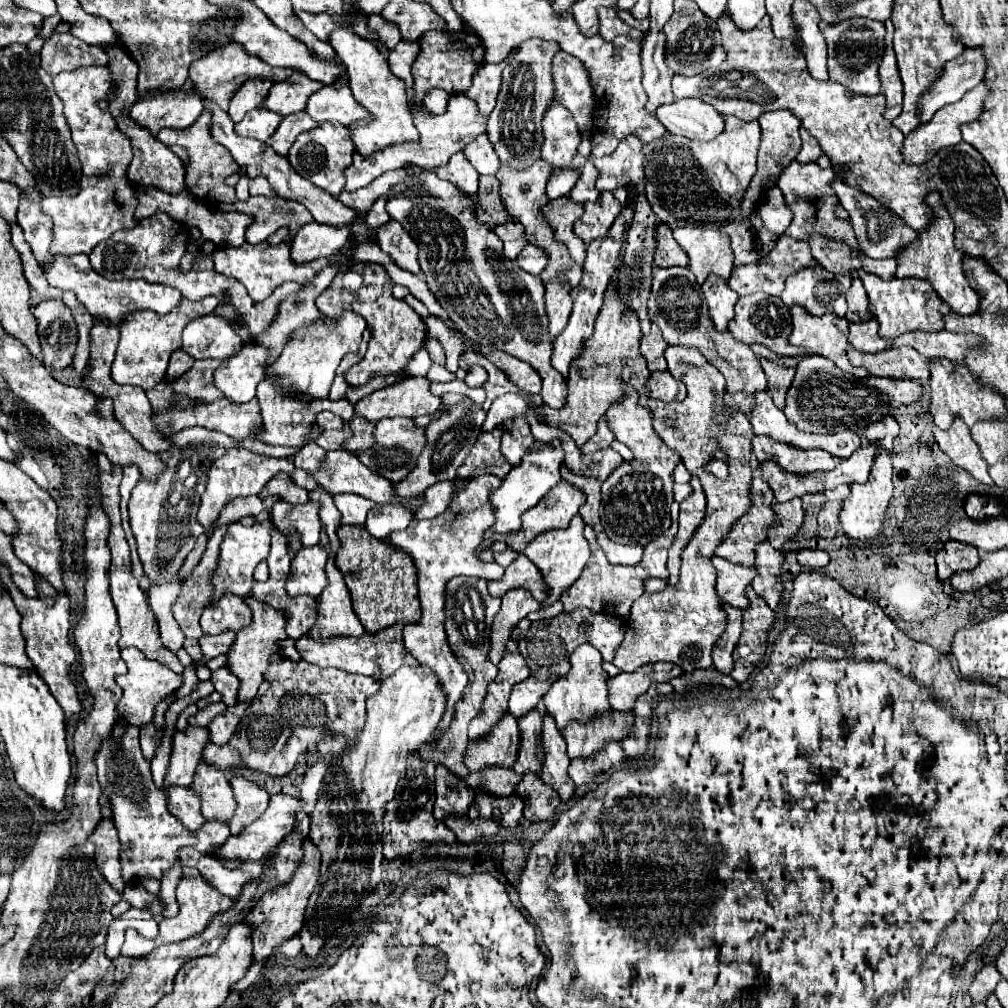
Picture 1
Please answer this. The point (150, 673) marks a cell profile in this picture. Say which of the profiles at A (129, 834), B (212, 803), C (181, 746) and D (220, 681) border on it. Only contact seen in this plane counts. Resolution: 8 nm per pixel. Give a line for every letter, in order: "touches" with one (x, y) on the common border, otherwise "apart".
A: touches (132, 724)
B: apart
C: apart
D: apart

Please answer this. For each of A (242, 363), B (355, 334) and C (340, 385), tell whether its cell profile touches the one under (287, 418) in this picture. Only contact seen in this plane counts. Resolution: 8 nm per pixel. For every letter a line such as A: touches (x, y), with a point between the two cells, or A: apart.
A: touches (258, 383)
B: touches (304, 397)
C: touches (334, 399)

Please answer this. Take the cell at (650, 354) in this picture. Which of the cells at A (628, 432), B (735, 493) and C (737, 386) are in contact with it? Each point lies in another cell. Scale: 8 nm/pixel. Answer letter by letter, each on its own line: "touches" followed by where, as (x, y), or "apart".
A: apart
B: touches (665, 358)
C: touches (661, 331)

